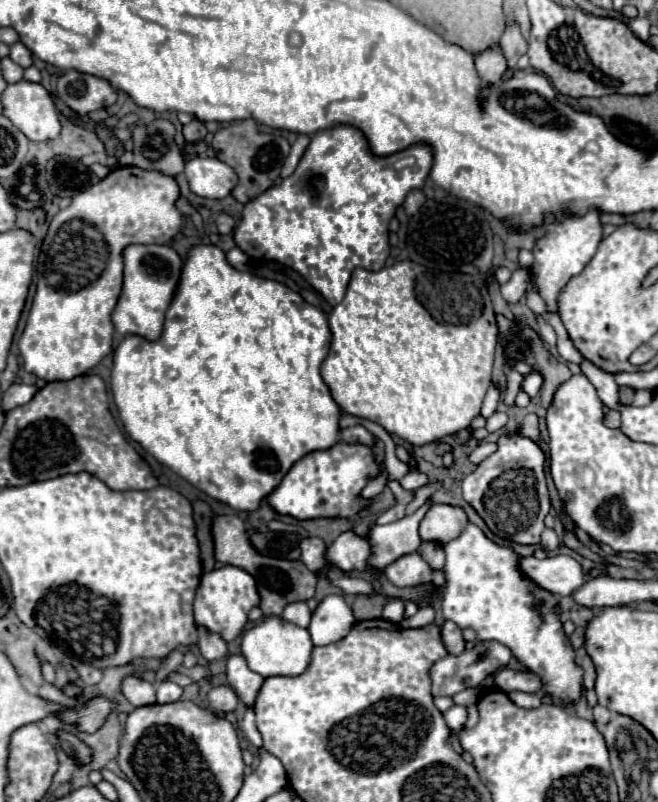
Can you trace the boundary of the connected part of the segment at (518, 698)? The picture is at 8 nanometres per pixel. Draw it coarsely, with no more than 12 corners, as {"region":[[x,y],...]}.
{"region":[[507,692],[521,708],[539,708],[541,696],[527,692]]}

